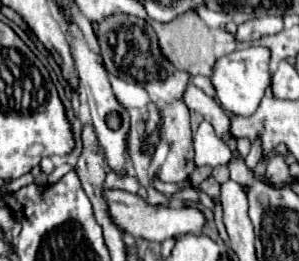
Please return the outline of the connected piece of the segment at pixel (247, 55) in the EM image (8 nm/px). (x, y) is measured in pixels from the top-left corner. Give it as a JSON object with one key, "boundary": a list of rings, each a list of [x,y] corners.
{"boundary":[[[247,47],[229,53],[227,57],[217,59],[213,65],[213,75],[211,83],[217,91],[217,101],[221,101],[221,107],[231,111],[233,115],[243,115],[249,117],[257,111],[267,85],[271,83],[271,73],[267,71],[267,61],[269,61],[269,49],[267,47]]]}

